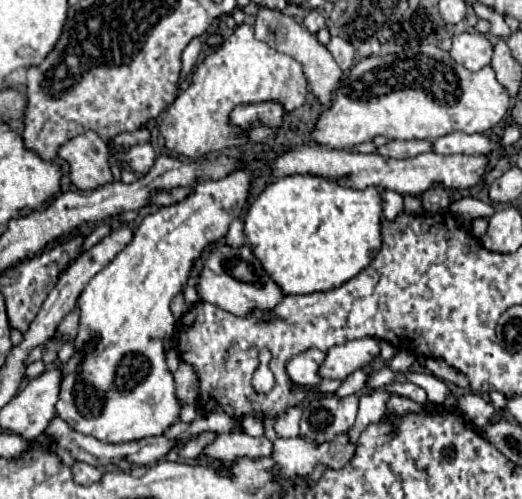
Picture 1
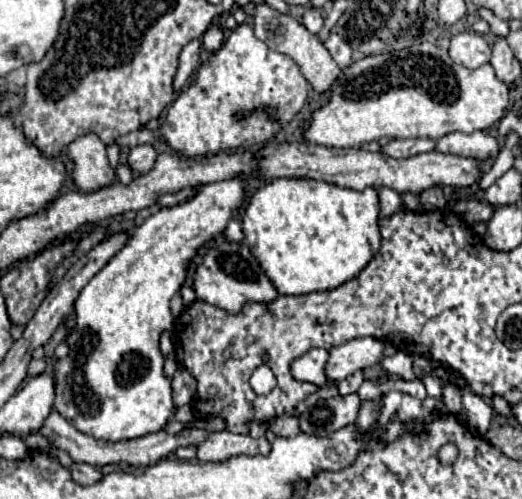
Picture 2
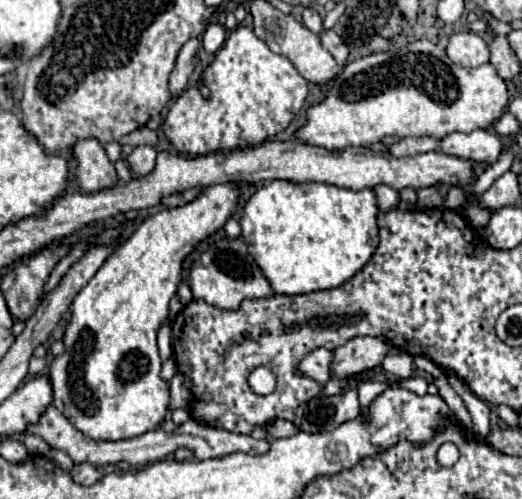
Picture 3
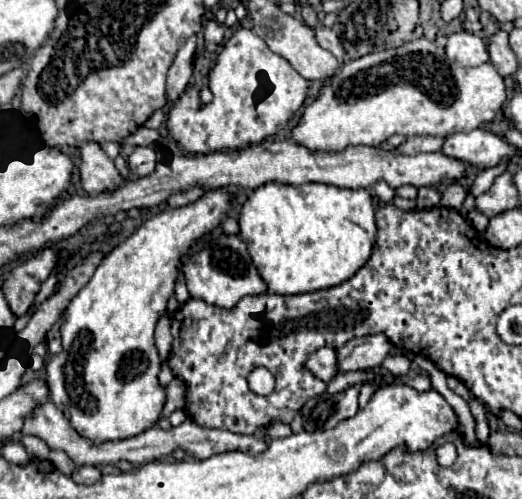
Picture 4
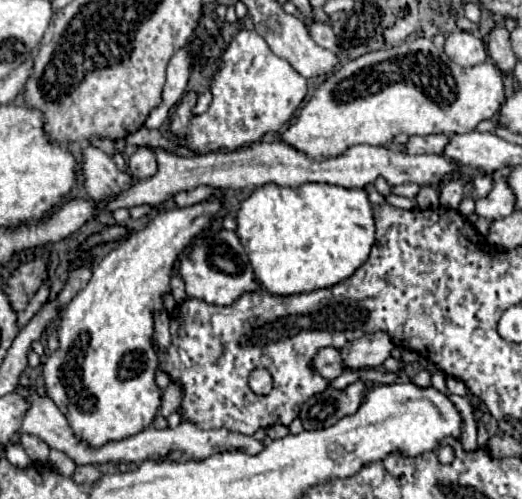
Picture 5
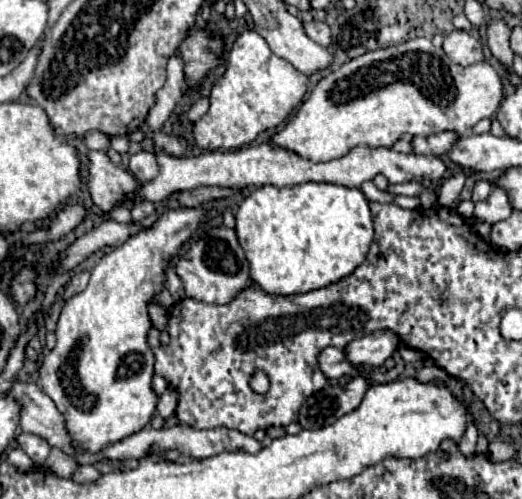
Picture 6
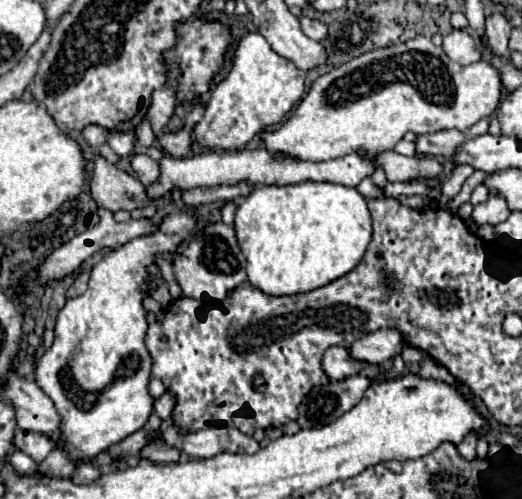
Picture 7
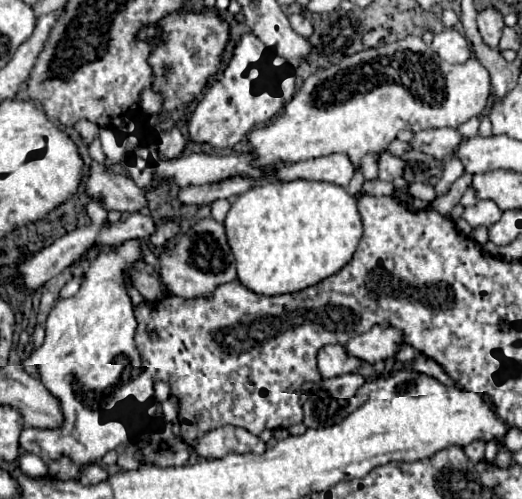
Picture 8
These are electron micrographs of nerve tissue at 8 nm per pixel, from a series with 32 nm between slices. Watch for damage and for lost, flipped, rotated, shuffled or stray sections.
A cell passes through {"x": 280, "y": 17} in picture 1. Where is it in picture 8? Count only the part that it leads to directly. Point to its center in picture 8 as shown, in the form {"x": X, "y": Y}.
{"x": 267, "y": 21}

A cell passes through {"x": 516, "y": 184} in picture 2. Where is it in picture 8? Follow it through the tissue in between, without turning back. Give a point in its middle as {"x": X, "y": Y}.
{"x": 486, "y": 213}

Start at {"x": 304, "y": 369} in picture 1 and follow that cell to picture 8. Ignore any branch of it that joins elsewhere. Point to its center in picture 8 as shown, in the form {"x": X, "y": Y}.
{"x": 332, "y": 361}

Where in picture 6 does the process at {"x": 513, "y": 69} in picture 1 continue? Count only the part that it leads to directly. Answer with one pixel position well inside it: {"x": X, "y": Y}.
{"x": 499, "y": 33}

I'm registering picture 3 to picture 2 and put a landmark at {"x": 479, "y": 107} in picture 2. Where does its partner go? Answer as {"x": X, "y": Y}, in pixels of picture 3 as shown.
{"x": 479, "y": 107}

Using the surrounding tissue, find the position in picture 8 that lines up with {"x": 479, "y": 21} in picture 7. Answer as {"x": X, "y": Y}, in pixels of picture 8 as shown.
{"x": 471, "y": 21}

